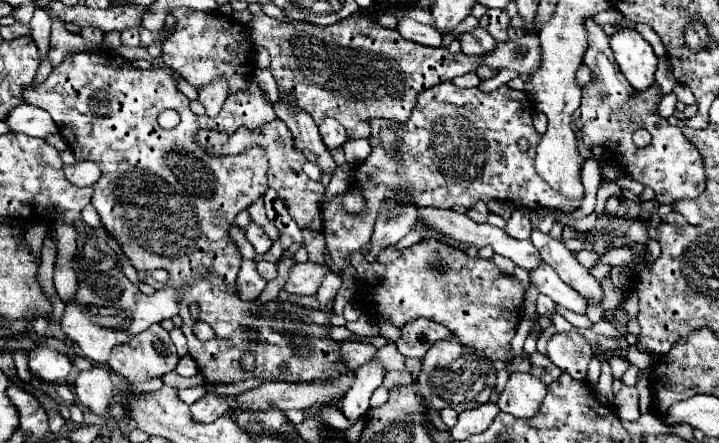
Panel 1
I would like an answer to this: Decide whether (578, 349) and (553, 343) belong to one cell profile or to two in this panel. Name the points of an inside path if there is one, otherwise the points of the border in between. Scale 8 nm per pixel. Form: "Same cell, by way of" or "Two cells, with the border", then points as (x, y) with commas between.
Same cell, by way of (566, 345)

